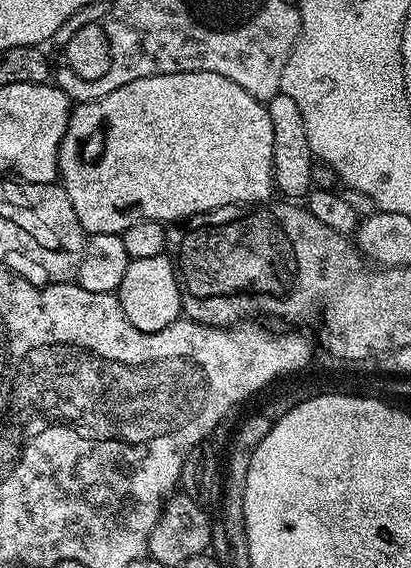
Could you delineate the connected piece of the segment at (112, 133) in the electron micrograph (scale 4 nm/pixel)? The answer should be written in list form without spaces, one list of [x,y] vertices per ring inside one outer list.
[[[182,71],[168,75],[141,77],[137,81],[129,81],[129,85],[121,85],[121,89],[113,89],[100,99],[88,103],[75,103],[71,108],[69,125],[65,129],[65,137],[61,137],[59,146],[59,179],[65,193],[69,193],[69,201],[73,201],[73,213],[77,213],[77,221],[81,221],[84,232],[93,235],[122,235],[129,225],[137,225],[141,221],[157,221],[171,225],[174,219],[189,221],[194,215],[204,215],[225,205],[250,205],[265,203],[272,198],[276,190],[273,167],[273,122],[266,106],[254,99],[248,91],[241,89],[229,77],[221,77],[221,73],[205,73],[204,71]]]

